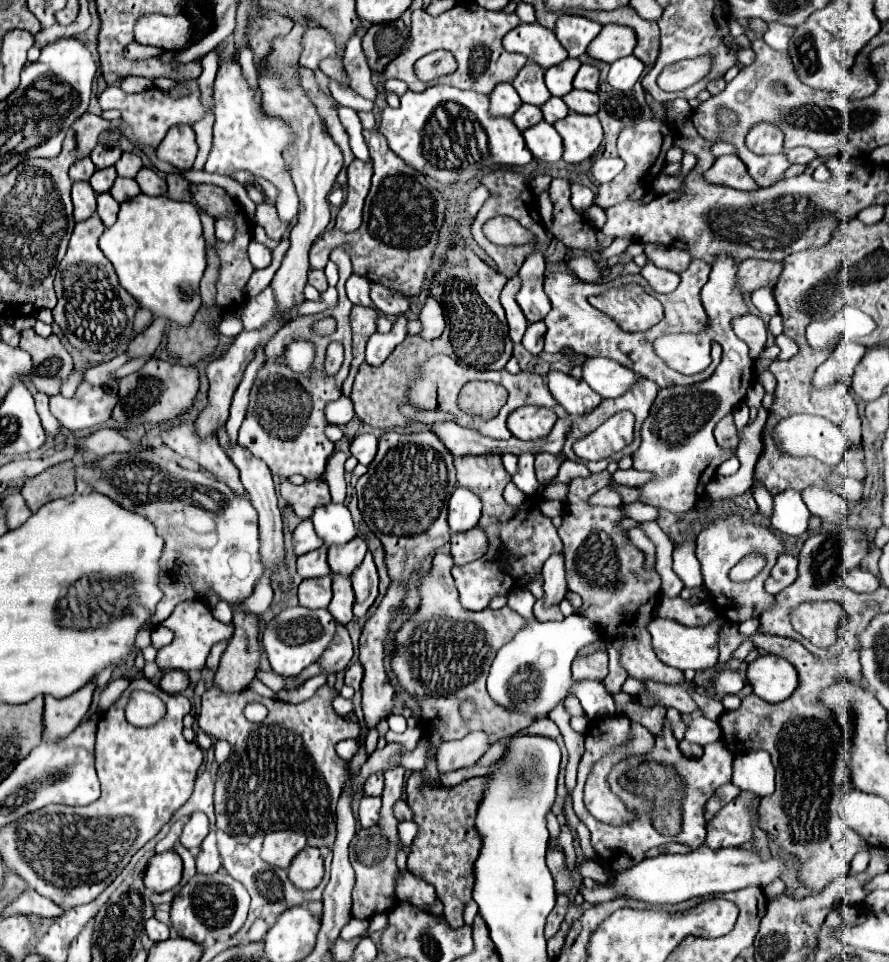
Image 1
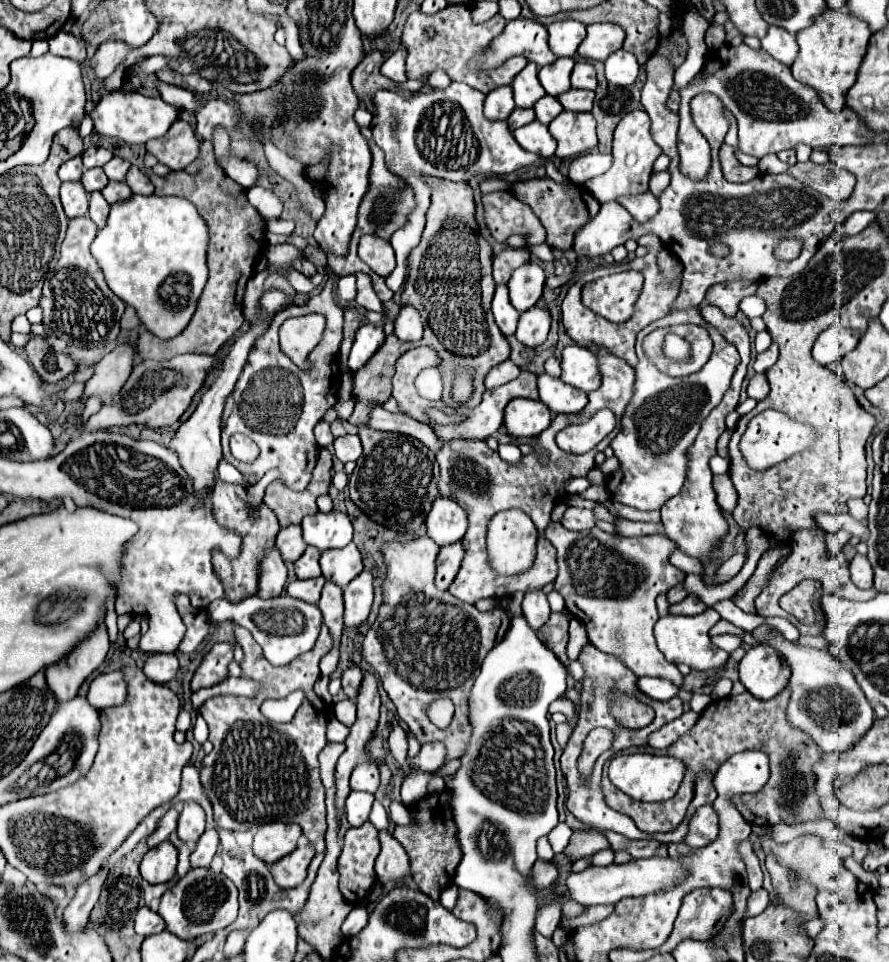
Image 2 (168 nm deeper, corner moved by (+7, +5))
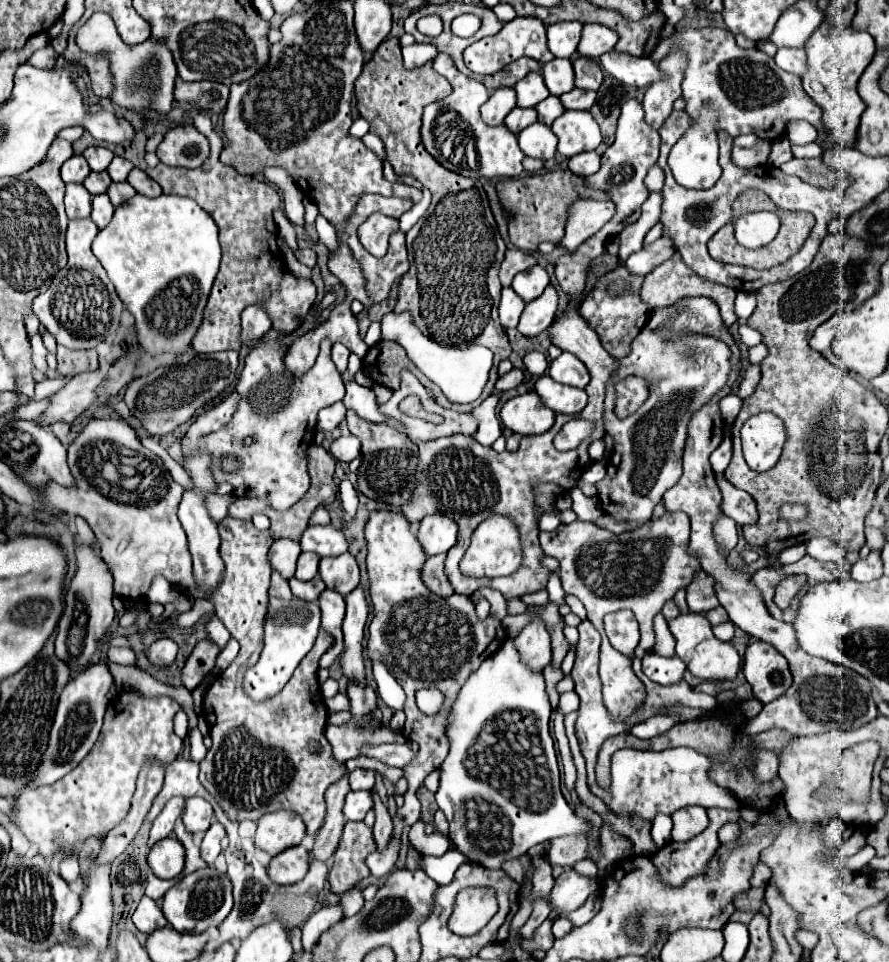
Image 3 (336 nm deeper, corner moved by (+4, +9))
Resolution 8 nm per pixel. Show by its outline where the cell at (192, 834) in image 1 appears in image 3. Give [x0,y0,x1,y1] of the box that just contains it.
[182,797,214,833]

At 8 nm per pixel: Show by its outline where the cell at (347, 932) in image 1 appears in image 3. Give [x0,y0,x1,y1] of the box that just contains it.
[338,885,364,917]

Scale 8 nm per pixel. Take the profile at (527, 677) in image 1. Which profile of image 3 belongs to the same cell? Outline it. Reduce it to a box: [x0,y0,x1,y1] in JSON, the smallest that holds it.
[436,641,602,869]

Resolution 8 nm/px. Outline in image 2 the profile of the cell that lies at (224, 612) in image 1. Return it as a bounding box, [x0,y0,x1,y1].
[209,595,321,665]

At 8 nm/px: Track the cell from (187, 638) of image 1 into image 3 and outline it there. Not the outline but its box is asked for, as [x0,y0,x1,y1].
[146,575,176,605]

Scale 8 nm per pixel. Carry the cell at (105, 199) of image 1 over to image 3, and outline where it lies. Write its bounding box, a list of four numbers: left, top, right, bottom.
[92,195,114,229]

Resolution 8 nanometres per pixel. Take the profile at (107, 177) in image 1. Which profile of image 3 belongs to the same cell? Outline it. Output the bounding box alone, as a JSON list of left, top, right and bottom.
[84,171,112,195]

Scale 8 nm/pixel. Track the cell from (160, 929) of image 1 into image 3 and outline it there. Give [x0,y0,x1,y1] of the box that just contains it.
[132,895,168,935]

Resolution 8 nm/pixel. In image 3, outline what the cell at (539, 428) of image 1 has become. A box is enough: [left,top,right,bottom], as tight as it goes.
[500,391,556,435]

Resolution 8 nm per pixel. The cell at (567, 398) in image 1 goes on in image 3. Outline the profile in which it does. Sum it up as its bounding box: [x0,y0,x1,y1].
[534,375,586,415]

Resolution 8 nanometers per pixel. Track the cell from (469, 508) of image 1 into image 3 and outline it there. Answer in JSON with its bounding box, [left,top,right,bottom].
[416,515,456,557]

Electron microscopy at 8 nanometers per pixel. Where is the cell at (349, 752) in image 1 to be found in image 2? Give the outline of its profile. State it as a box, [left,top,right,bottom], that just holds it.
[327,717,349,743]

